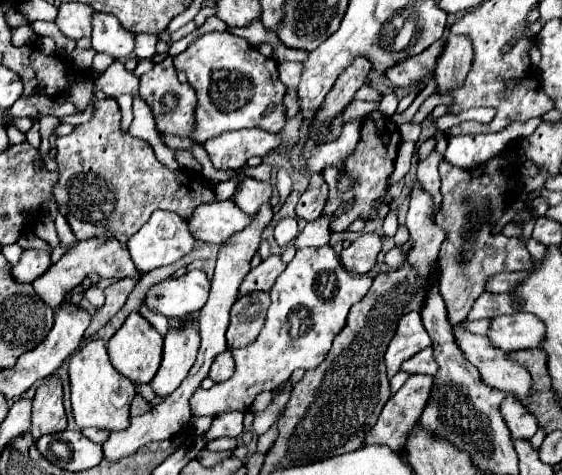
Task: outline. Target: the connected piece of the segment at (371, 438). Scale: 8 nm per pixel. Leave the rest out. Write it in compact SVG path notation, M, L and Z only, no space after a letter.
M411 375L405 385L391 395L391 399L385 403L377 423L373 425L373 431L369 431L369 435L365 435L365 445L387 445L389 449L403 453L405 451L405 439L409 437L409 431L415 427L427 399L429 399L429 391L433 387L433 377L427 375Z

